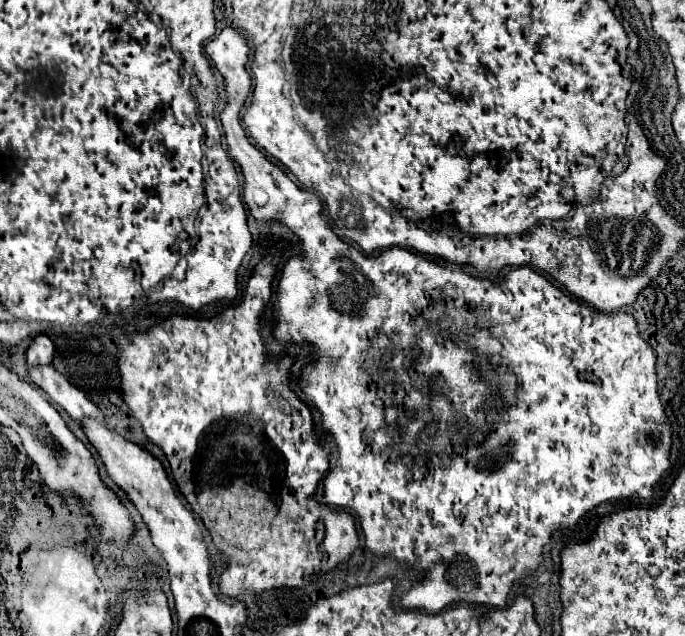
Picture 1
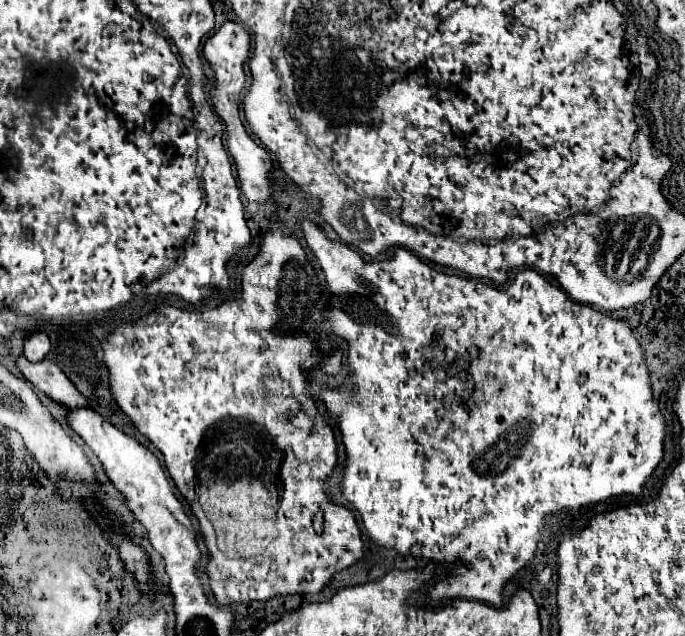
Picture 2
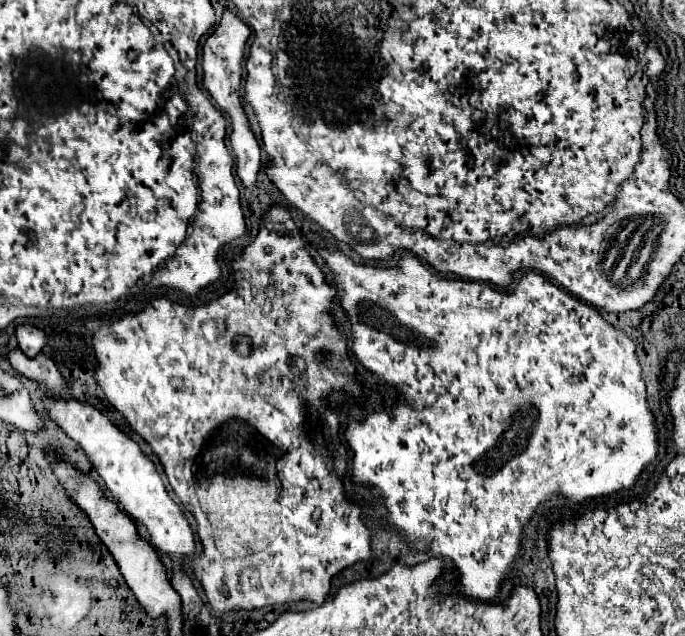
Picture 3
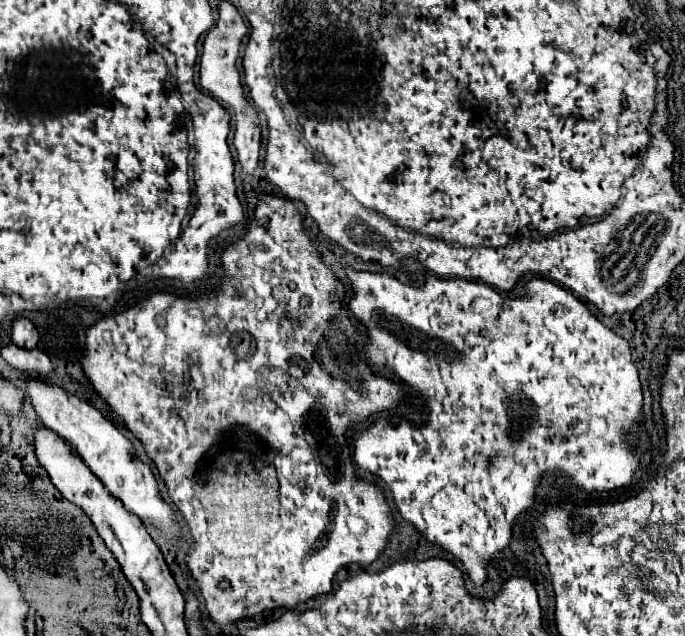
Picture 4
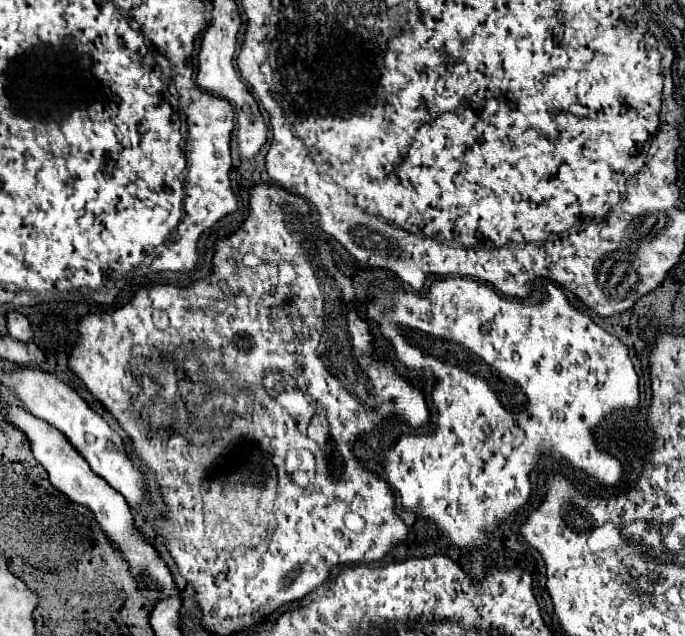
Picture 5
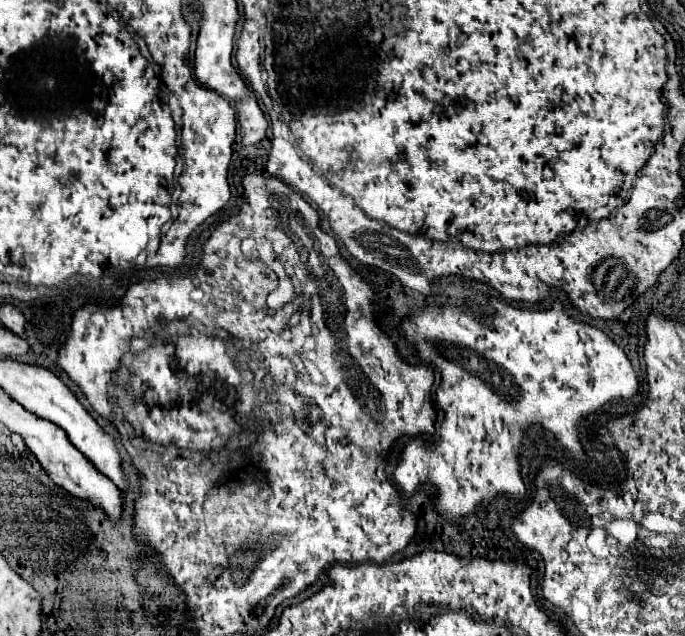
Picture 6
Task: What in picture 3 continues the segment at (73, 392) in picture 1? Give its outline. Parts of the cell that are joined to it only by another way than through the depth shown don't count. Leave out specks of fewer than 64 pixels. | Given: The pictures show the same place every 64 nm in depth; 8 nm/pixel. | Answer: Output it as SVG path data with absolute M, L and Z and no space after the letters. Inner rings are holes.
M12 350L12 352L8 352L8 362L18 374L24 374L30 380L44 382L52 394L60 394L62 392L64 380L60 376L56 364L48 356L40 354L40 356L28 358L28 356L24 356L24 352Z

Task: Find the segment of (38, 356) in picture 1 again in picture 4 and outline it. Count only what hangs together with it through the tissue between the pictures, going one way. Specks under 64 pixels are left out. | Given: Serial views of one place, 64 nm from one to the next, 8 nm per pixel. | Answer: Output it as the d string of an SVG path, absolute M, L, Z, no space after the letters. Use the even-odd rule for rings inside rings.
M24 316L14 318L12 322L12 342L20 344L20 348L36 348L38 344L38 332L32 326L32 322Z

